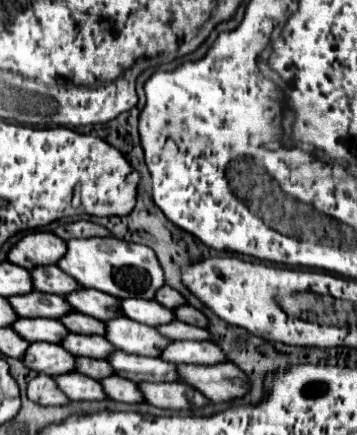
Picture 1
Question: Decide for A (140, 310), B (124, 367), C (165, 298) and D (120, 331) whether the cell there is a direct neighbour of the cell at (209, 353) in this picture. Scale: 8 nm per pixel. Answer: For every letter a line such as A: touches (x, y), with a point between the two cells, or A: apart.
A: apart
B: touches (168, 361)
C: apart
D: touches (163, 348)

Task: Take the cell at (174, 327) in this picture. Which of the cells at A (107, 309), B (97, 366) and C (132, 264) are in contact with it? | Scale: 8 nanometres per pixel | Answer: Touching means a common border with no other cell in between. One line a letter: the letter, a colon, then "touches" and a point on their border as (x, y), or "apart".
A: apart
B: apart
C: apart

